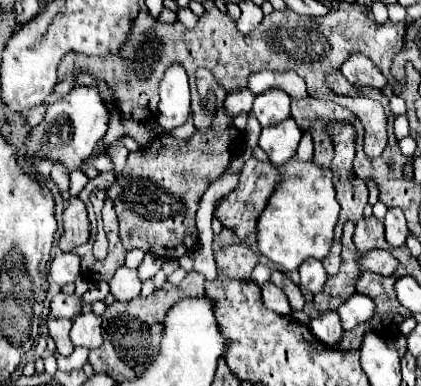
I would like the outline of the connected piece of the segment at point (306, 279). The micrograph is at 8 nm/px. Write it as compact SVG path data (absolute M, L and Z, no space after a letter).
M305 260L305 264L301 264L299 268L299 276L301 276L301 286L311 294L317 294L327 280L327 272L319 260Z

